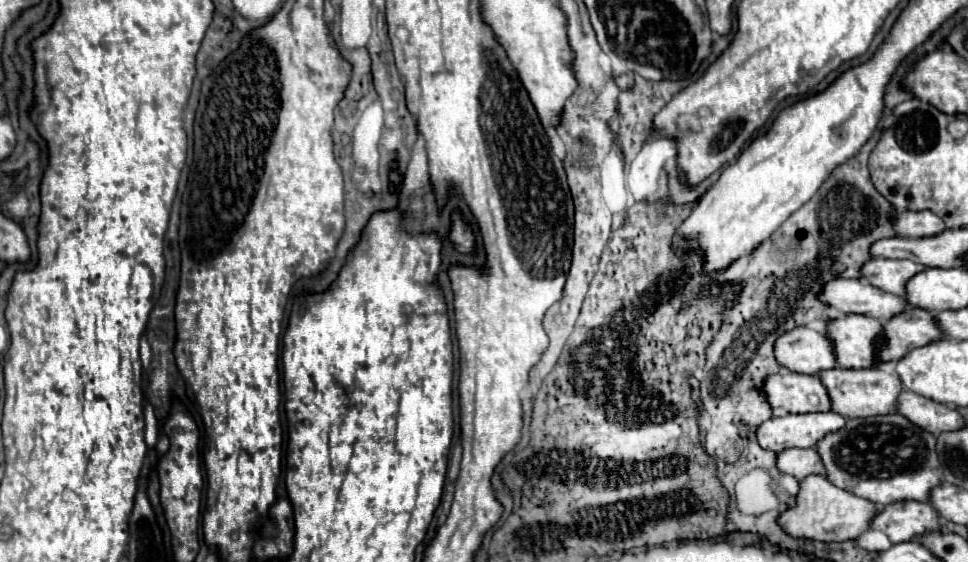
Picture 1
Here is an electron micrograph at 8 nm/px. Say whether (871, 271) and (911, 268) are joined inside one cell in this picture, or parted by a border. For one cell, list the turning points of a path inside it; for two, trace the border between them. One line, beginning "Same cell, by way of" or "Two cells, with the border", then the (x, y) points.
Same cell, by way of (890, 265)

